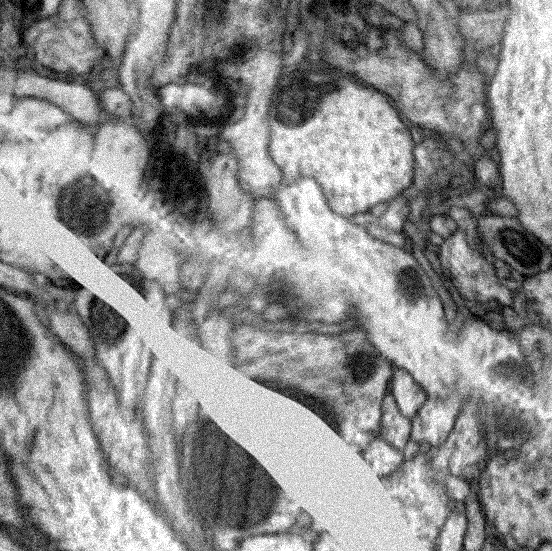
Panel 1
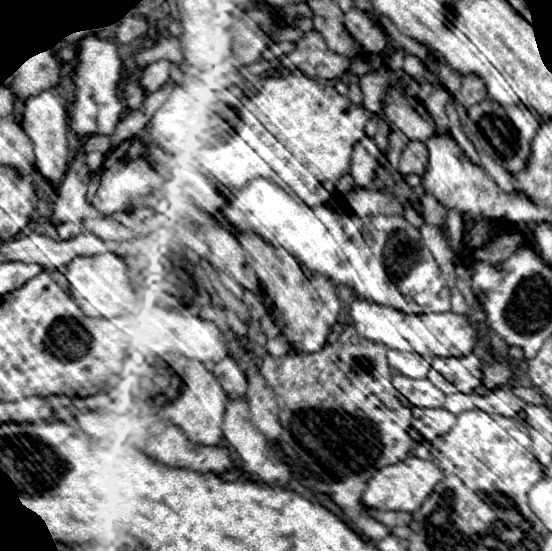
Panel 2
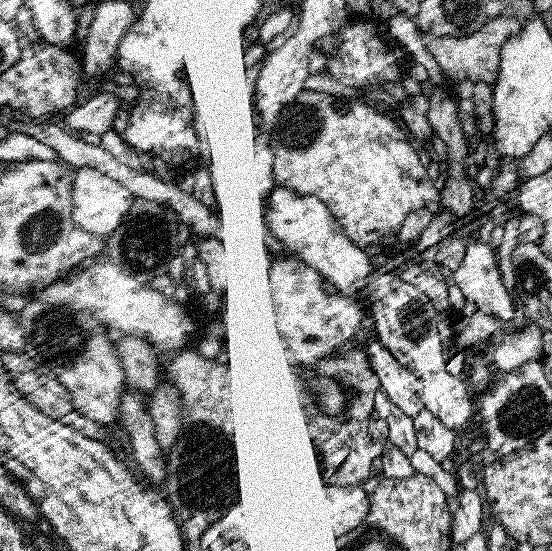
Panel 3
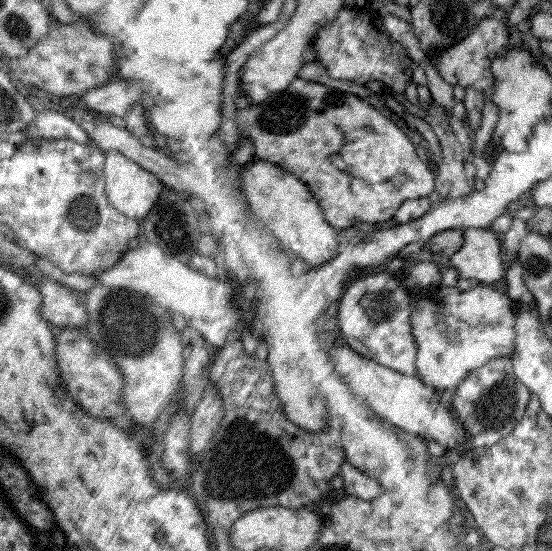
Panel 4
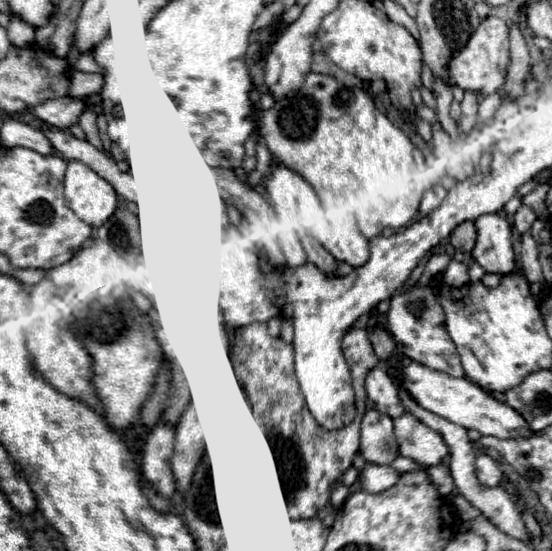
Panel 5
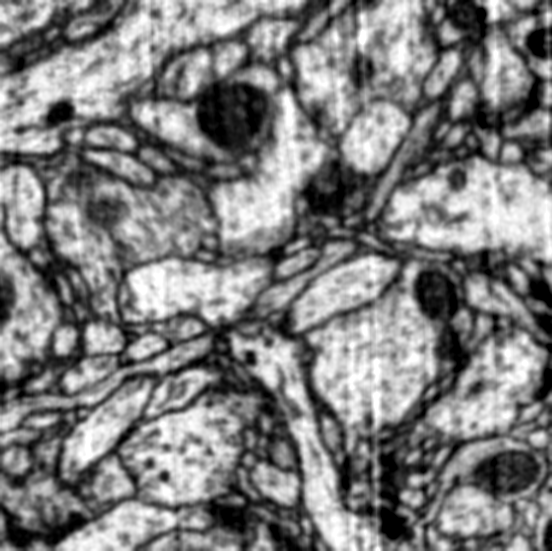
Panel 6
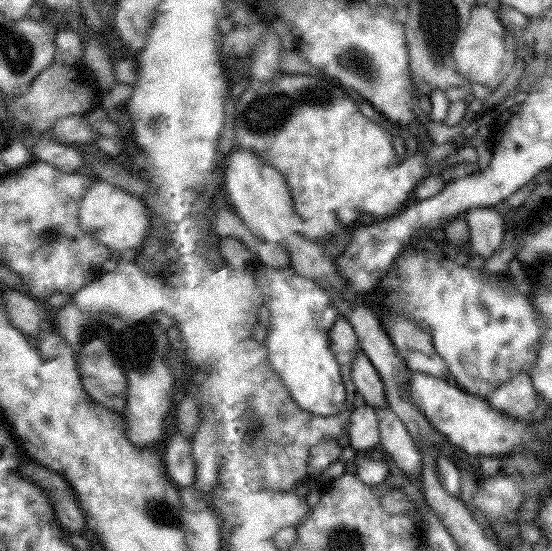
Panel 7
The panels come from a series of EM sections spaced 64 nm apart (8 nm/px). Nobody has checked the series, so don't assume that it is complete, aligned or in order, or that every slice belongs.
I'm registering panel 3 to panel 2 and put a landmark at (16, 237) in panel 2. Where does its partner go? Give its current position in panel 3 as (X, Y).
(37, 118)

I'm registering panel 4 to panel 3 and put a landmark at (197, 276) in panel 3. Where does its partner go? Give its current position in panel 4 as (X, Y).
(230, 261)

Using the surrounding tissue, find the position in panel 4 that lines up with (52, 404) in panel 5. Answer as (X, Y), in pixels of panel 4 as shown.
(82, 427)

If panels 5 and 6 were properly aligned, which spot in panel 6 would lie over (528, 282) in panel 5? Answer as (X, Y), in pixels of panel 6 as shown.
(231, 501)

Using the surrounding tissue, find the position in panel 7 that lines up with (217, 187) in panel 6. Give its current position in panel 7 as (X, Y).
(193, 348)

